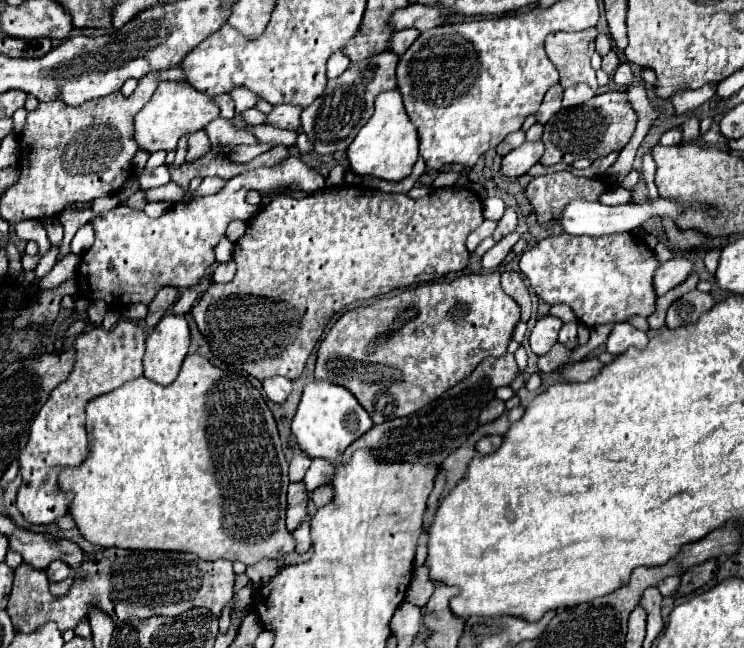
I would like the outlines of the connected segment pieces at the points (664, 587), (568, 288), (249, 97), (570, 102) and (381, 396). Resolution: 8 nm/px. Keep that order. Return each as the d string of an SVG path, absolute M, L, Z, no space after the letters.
M668 577L664 581L660 581L660 587L658 591L664 595L664 597L674 597L676 591L680 587L680 577Z
M566 233L550 235L534 245L530 245L520 257L520 271L528 277L532 289L546 303L566 303L572 307L576 319L586 327L598 327L618 321L628 321L630 317L650 317L654 311L654 287L652 275L658 267L654 253L648 249L642 237L632 233L618 233L608 237L570 237Z
M244 87L232 89L232 91L230 91L230 97L232 97L234 105L236 105L236 111L244 111L244 109L248 109L248 107L254 107L254 103L256 103L256 95L254 95L252 91L244 89Z
M578 83L574 87L568 87L564 91L564 99L562 99L562 107L574 107L574 105L582 105L586 101L590 101L594 97L594 91L584 85L584 83Z
M498 271L466 273L452 283L418 285L400 295L382 297L372 305L346 311L318 347L316 379L346 387L368 411L374 423L384 423L388 419L410 415L434 401L468 377L482 359L504 355L518 321L520 309L516 301L502 291Z

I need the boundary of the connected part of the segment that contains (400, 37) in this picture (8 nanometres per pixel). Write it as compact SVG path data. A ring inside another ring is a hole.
M404 29L404 31L398 31L398 33L392 33L392 39L390 39L390 51L396 53L398 57L402 57L406 53L406 49L412 45L412 41L418 37L420 33L416 29Z

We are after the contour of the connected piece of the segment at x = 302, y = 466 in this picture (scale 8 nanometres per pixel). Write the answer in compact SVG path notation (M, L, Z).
M304 453L300 455L294 455L294 459L290 461L290 471L288 471L288 477L290 477L290 483L298 483L304 479L304 473L308 471L312 459L306 457Z

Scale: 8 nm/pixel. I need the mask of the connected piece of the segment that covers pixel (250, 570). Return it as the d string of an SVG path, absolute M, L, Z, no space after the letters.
M258 561L250 567L246 567L246 575L250 577L250 581L260 587L260 583L266 583L270 575L274 575L278 571L278 563L276 561Z

